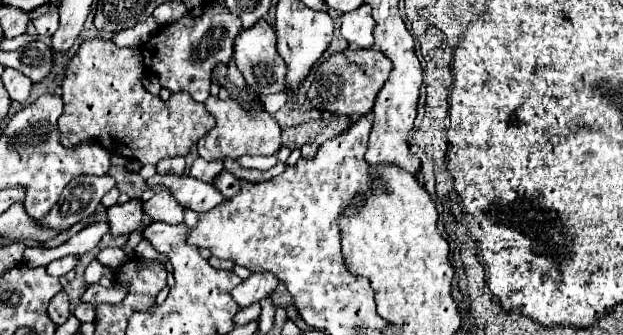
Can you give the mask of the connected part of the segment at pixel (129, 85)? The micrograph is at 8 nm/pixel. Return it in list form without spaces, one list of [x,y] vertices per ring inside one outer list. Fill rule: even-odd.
[[[88,39],[80,45],[78,53],[66,67],[66,77],[62,81],[62,99],[64,99],[64,113],[58,119],[60,129],[60,143],[64,147],[74,147],[84,139],[98,141],[108,153],[122,155],[128,159],[136,159],[140,165],[188,155],[192,145],[196,145],[216,123],[214,117],[206,111],[202,103],[196,103],[188,93],[174,93],[168,101],[162,101],[158,95],[152,97],[142,85],[144,75],[144,61],[140,47],[118,47],[106,39]]]

